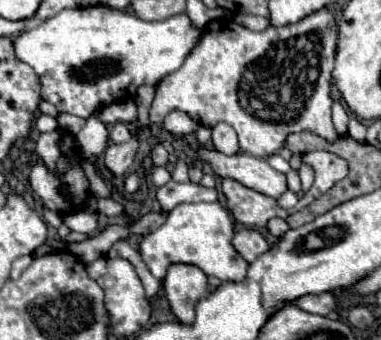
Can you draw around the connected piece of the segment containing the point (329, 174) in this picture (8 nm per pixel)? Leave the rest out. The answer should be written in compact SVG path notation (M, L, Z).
M315 150L305 154L303 158L307 158L307 164L313 166L315 170L315 182L311 186L311 190L307 192L307 206L321 198L335 182L343 180L349 172L349 164L345 158L333 154L333 152L325 152L325 150Z

